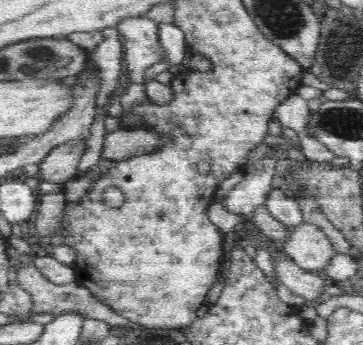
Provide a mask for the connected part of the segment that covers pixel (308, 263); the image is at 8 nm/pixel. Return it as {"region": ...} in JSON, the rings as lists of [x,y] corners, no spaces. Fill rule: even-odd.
{"region":[[[312,224],[292,228],[287,242],[277,246],[306,271],[325,270],[330,265],[330,258],[336,254],[328,236]]]}

